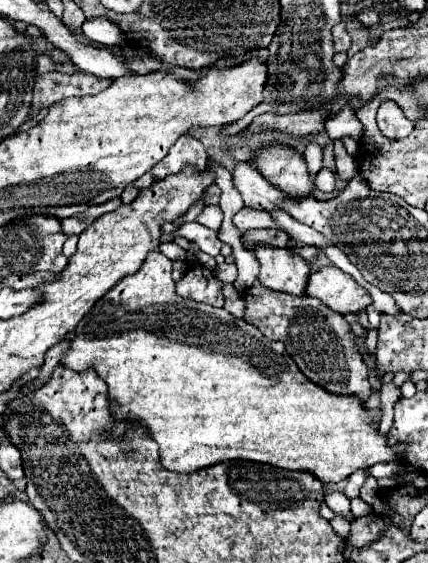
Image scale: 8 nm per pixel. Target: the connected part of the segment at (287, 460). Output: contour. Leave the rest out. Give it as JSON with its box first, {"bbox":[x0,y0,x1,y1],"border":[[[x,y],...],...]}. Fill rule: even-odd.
{"bbox":[61,251,407,483],"border":[[[151,251],[145,257],[145,263],[141,265],[141,269],[137,273],[123,277],[79,321],[79,325],[75,329],[75,339],[71,343],[71,349],[61,357],[61,363],[69,369],[83,371],[83,369],[93,367],[101,375],[101,379],[109,387],[109,403],[111,403],[111,411],[115,413],[115,417],[117,419],[127,419],[129,413],[133,413],[137,419],[141,419],[141,423],[149,429],[153,439],[159,443],[161,463],[169,471],[191,473],[191,471],[197,471],[201,467],[209,467],[209,465],[219,463],[219,461],[247,459],[247,461],[269,463],[269,465],[275,465],[275,467],[281,467],[281,469],[293,469],[293,471],[303,469],[303,471],[313,473],[321,483],[331,483],[331,481],[337,483],[341,479],[347,479],[355,469],[367,469],[367,467],[373,467],[375,463],[391,463],[391,461],[397,461],[401,457],[401,451],[405,451],[407,445],[405,443],[389,445],[387,435],[379,433],[377,417],[365,407],[365,403],[361,403],[361,399],[357,395],[333,395],[333,393],[325,391],[323,387],[319,387],[317,383],[311,383],[299,371],[299,367],[295,365],[295,361],[289,357],[289,353],[285,351],[285,347],[279,341],[267,339],[255,325],[233,317],[225,309],[199,305],[199,311],[197,309],[189,311],[191,305],[175,293],[175,283],[171,279],[171,267],[173,267],[173,263],[163,253]]]}

